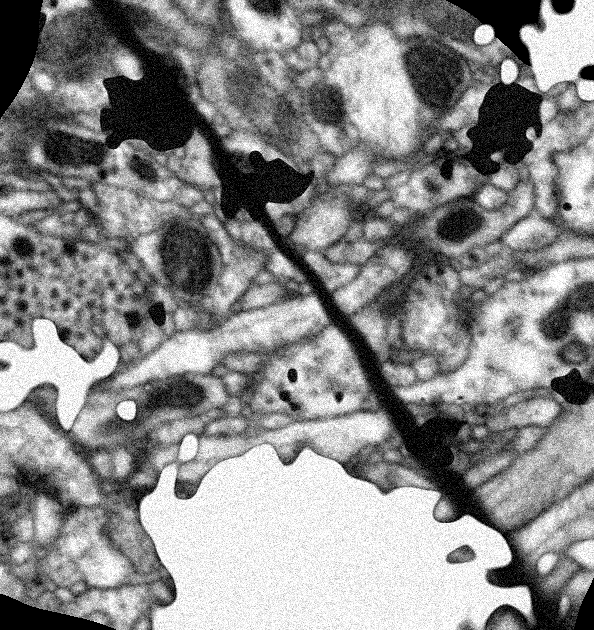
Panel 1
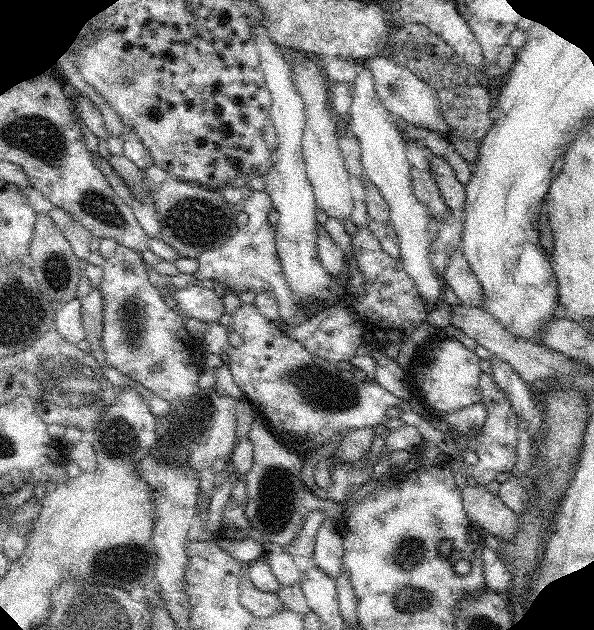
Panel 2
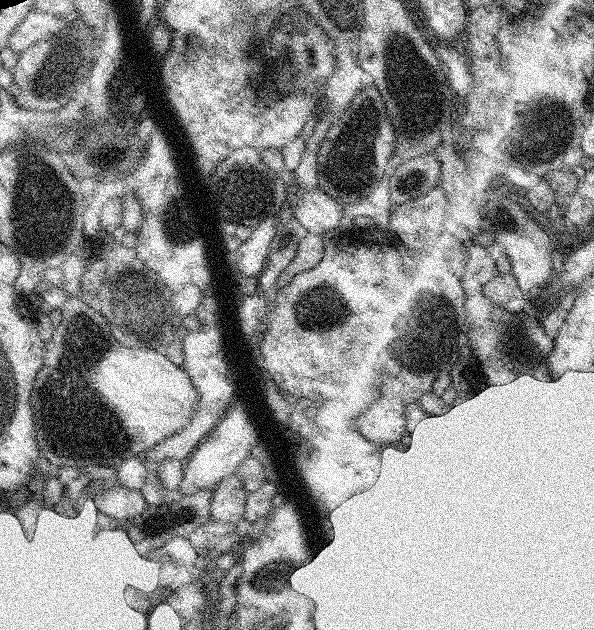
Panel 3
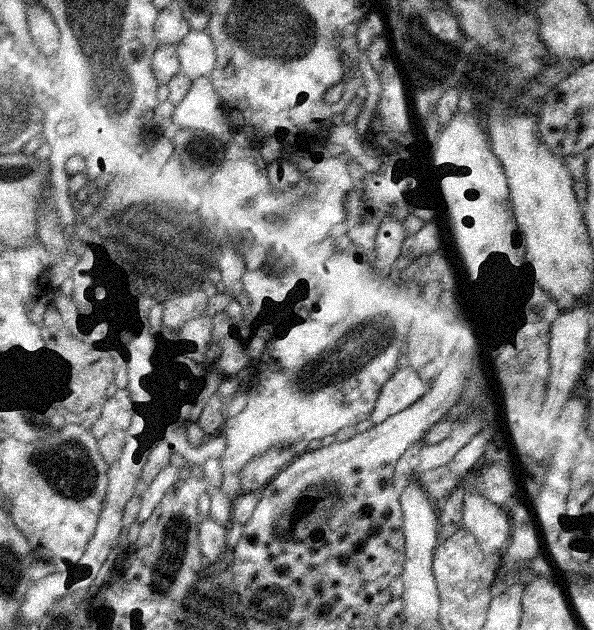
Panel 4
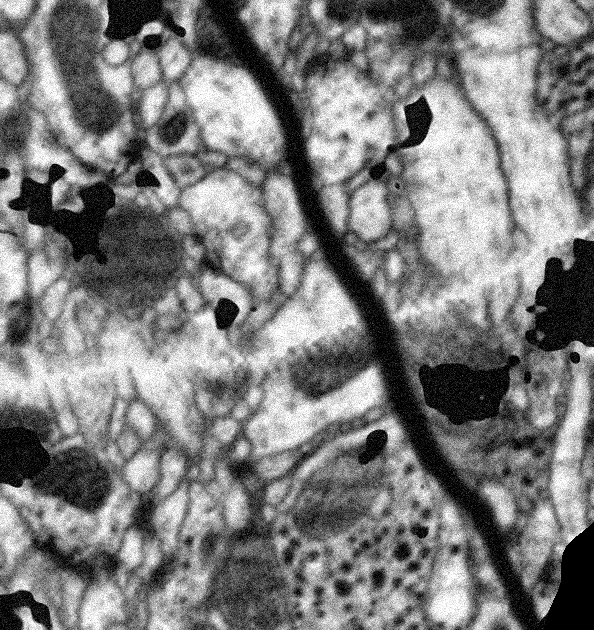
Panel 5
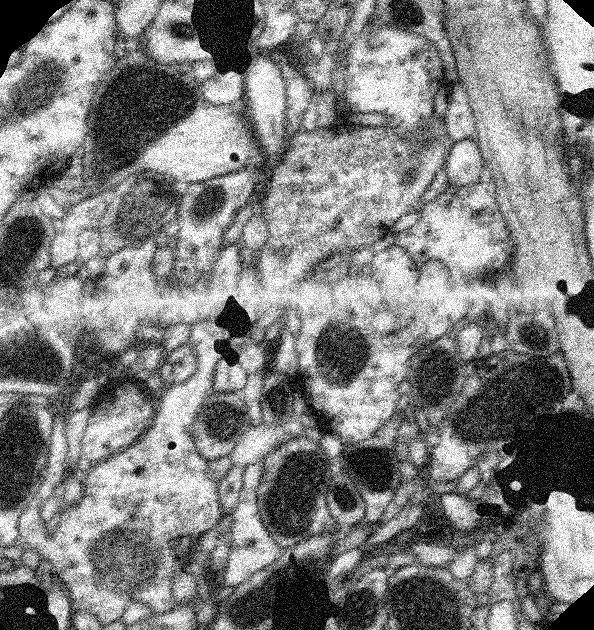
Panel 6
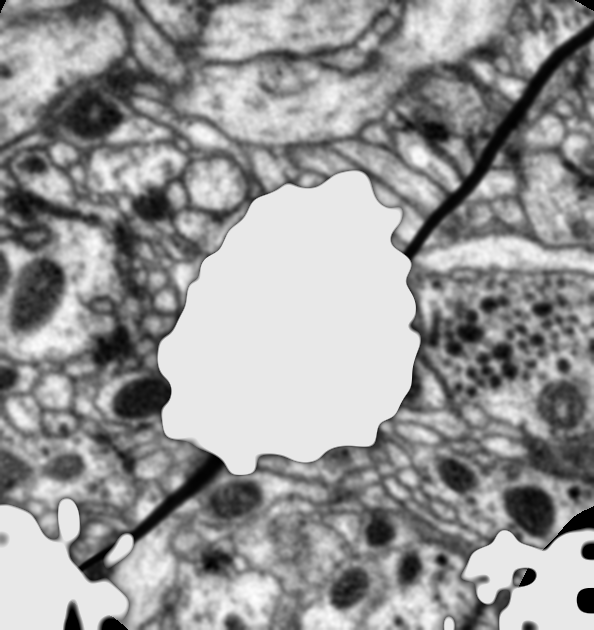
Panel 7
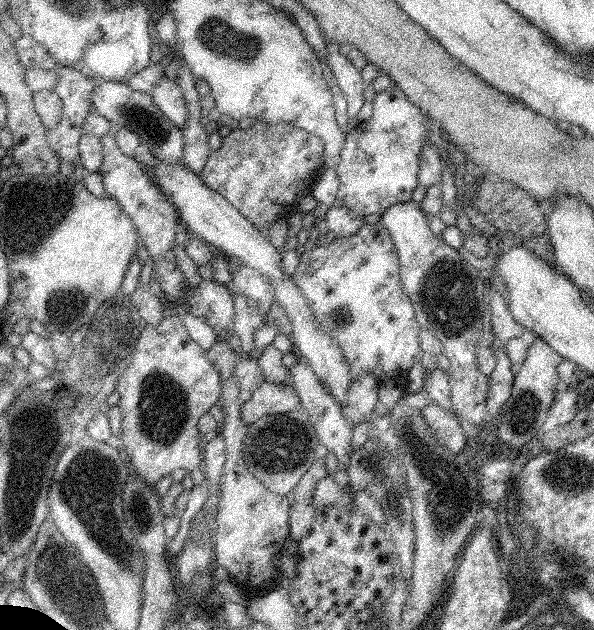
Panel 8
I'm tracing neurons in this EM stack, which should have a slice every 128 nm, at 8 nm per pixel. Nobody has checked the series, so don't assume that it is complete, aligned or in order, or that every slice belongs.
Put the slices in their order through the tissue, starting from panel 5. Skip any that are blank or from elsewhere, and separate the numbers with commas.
5, 4, 7, 2, 1, 8, 3, 6

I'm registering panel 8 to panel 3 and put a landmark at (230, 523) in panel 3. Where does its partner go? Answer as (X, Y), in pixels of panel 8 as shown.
(178, 97)

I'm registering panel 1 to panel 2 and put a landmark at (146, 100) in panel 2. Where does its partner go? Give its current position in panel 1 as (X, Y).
(58, 257)

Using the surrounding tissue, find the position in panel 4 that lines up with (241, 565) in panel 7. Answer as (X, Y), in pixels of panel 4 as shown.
(47, 323)

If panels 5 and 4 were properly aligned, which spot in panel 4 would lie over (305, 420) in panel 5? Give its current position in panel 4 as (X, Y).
(288, 430)

